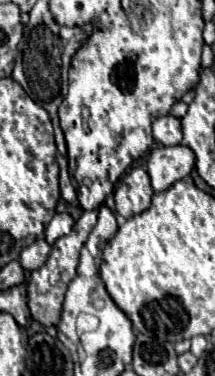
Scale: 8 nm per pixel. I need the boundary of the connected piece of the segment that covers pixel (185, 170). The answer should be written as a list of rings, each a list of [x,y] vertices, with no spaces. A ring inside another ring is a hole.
[[[184,145],[154,147],[150,151],[148,163],[146,163],[148,175],[152,179],[152,189],[156,193],[166,191],[172,183],[190,175],[190,171],[194,167],[194,159],[196,159],[194,153]]]

